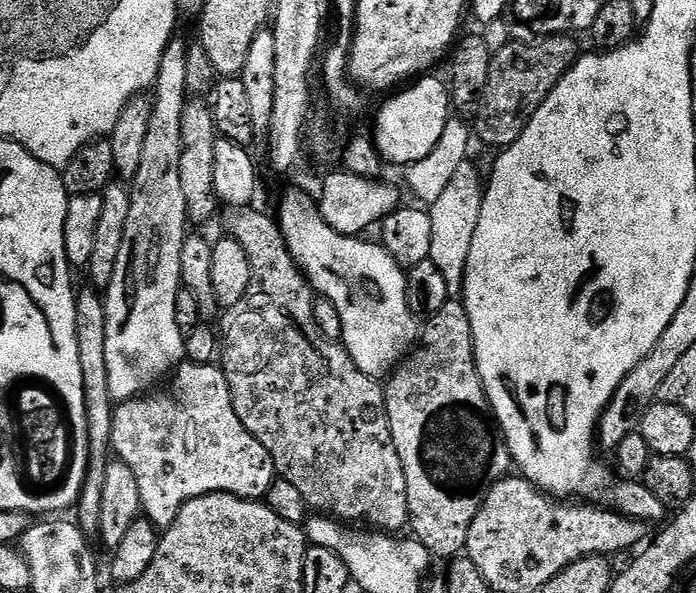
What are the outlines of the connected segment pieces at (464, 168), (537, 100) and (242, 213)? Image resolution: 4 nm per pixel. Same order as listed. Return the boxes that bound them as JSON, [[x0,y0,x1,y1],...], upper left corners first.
[[430,162,485,298],[474,35,578,150],[222,206,408,534]]

